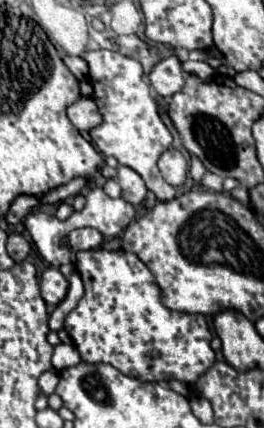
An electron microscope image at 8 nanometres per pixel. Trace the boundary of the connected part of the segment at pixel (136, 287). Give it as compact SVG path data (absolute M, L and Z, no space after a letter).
M104 248L78 250L76 268L84 282L84 296L66 316L64 330L78 348L82 362L104 362L144 382L176 378L186 384L194 384L214 364L206 318L162 306L152 272L136 254Z

